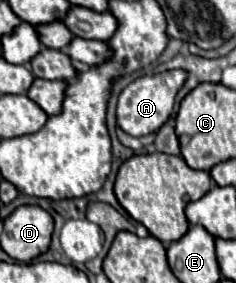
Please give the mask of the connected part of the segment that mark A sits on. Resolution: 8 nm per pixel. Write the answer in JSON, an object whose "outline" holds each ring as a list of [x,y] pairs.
{"outline":[[[182,68],[166,70],[166,72],[160,72],[160,74],[146,74],[146,76],[136,78],[132,84],[128,84],[120,92],[118,110],[116,110],[118,126],[126,134],[132,134],[132,136],[146,136],[146,134],[156,132],[170,118],[170,114],[174,110],[176,94],[180,92],[180,88],[184,86],[186,80],[188,80],[188,72],[182,70]]]}

